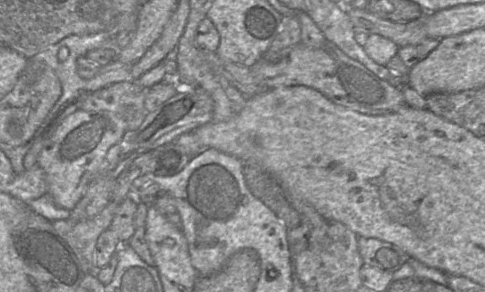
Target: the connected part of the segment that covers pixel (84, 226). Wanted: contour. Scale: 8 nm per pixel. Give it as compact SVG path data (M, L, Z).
M110 200L96 216L86 221L70 218L56 220L52 225L77 256L84 274L96 272L94 249L99 235L109 229L120 203Z

